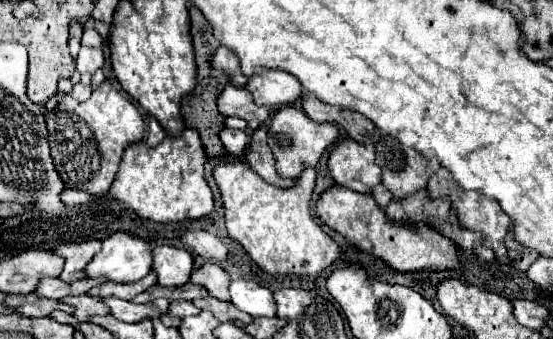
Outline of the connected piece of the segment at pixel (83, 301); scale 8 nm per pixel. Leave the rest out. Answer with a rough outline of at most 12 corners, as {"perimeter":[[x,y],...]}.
{"perimeter":[[88,294],[66,296],[72,316],[86,322],[94,314],[108,314],[100,298]]}

